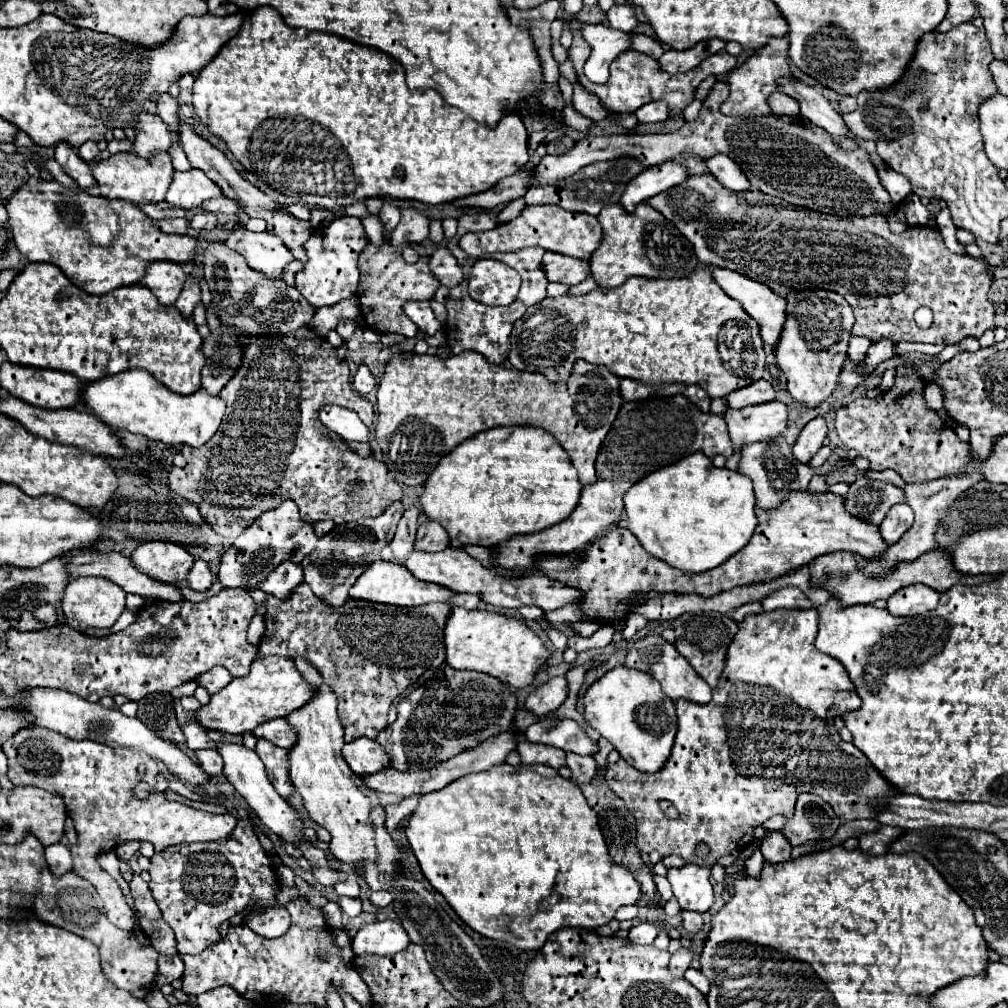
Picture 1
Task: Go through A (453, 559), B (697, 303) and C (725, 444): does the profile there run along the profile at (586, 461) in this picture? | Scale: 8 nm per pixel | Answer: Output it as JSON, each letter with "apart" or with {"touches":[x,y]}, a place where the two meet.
{"A":"apart","B":{"touches":[544,376]},"C":{"touches":[601,446]}}

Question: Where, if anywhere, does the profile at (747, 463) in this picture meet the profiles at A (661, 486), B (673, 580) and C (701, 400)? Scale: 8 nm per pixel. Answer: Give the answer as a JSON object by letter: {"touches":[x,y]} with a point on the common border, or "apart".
{"A":{"touches":[751,483]},"B":{"touches":[782,501]},"C":"apart"}

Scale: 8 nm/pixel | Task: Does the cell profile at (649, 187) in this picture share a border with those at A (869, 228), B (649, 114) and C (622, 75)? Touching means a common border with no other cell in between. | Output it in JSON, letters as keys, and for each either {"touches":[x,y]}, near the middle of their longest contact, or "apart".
{"A":{"touches":[668,189]},"B":"apart","C":"apart"}

